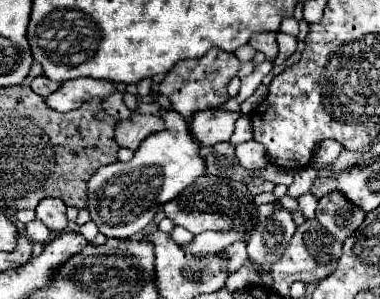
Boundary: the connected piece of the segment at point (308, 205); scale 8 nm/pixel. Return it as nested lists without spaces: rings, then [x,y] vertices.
[[[307,192],[307,194],[299,196],[299,198],[297,198],[297,202],[299,202],[299,210],[303,212],[303,216],[305,216],[307,220],[315,218],[315,208],[317,208],[317,196],[311,196],[311,192]]]

